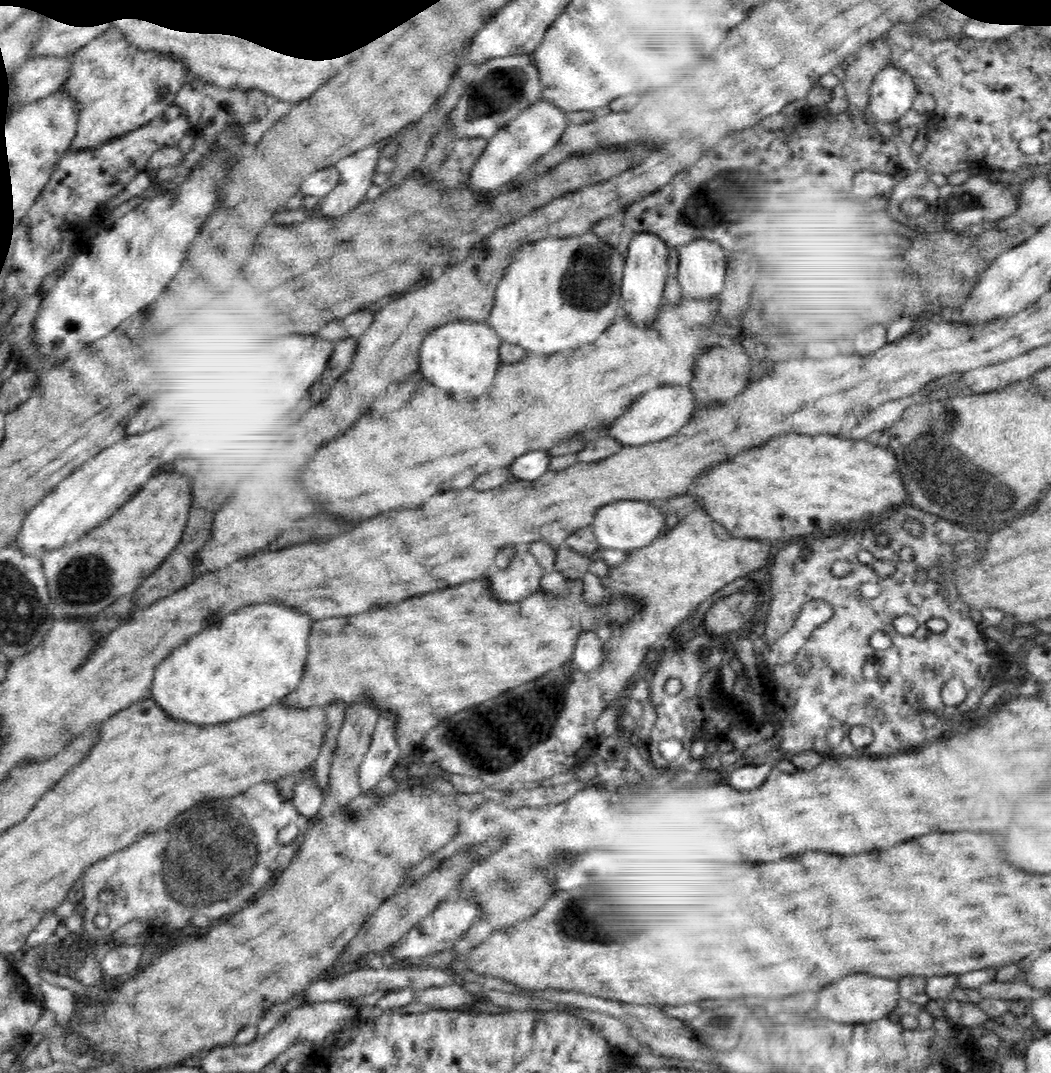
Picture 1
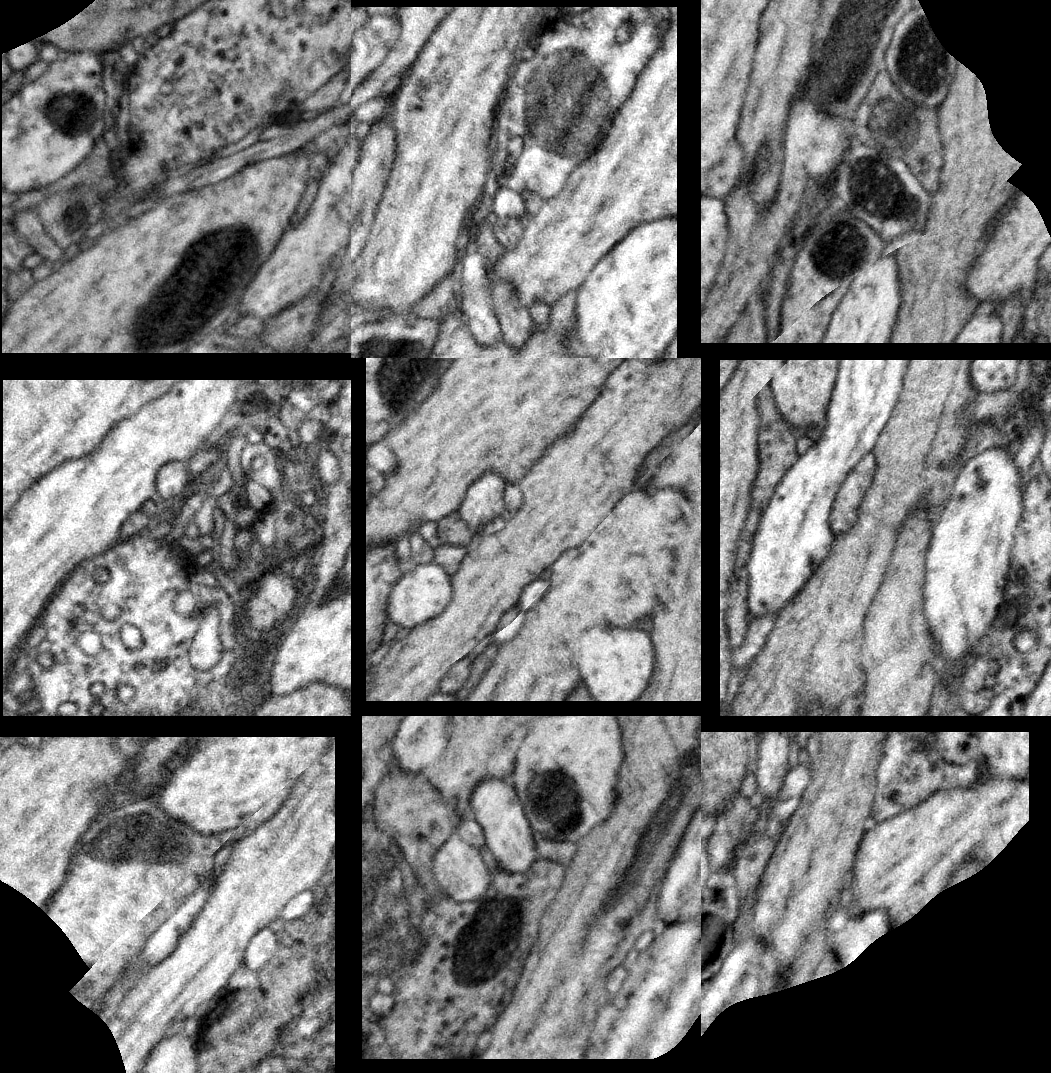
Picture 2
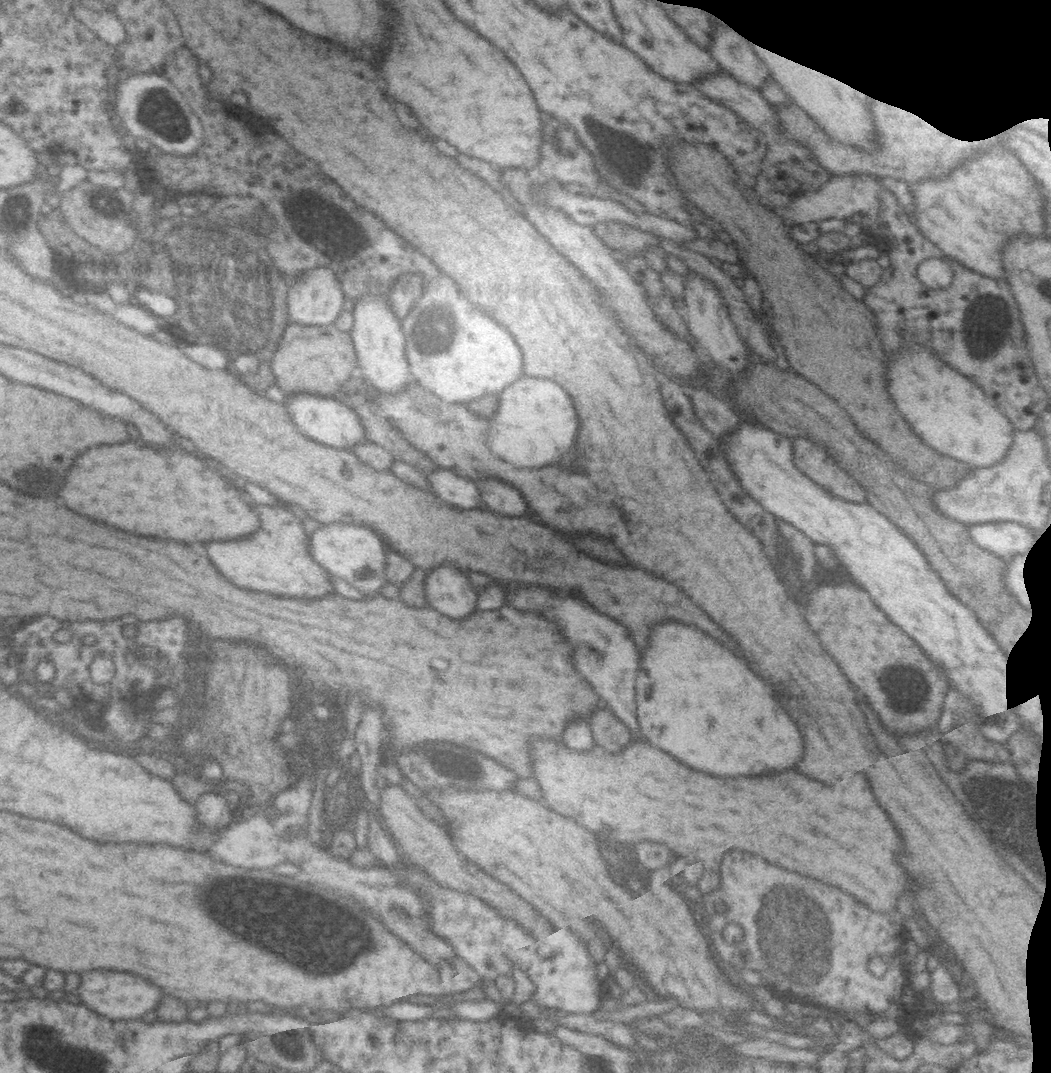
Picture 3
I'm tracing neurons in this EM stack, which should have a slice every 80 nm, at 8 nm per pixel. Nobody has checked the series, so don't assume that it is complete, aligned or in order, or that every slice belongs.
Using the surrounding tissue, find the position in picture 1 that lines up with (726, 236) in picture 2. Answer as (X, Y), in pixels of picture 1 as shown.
(170, 657)

